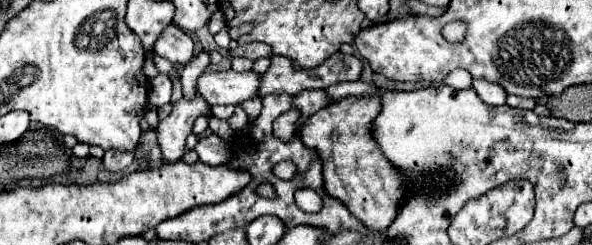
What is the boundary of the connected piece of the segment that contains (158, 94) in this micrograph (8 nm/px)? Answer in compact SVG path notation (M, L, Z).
M157 74L151 80L151 88L149 88L149 100L151 104L155 104L157 108L167 104L171 100L171 80L167 74Z

